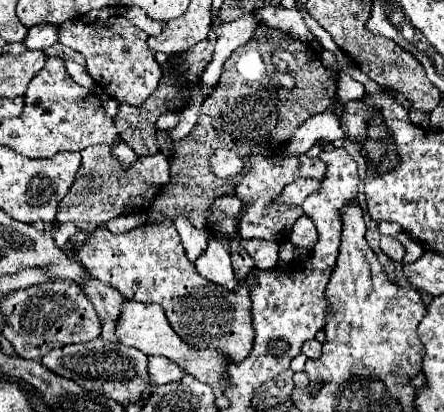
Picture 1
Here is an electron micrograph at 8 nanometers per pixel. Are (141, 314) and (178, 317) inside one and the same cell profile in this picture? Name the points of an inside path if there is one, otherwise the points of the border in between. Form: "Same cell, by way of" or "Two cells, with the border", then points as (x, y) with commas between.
Two cells, with the border (126, 300), (158, 304), (165, 312), (166, 318), (175, 330), (175, 333), (185, 343), (188, 343), (191, 347), (220, 349), (222, 351)

